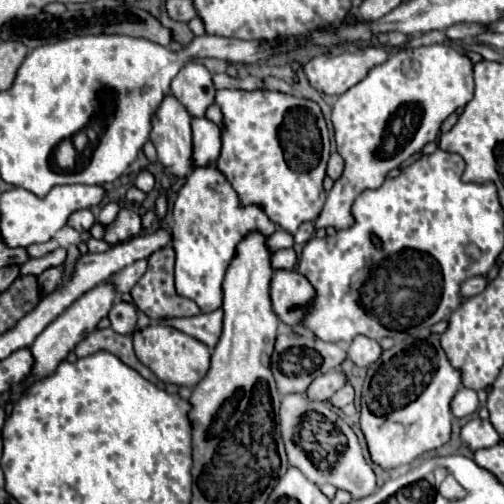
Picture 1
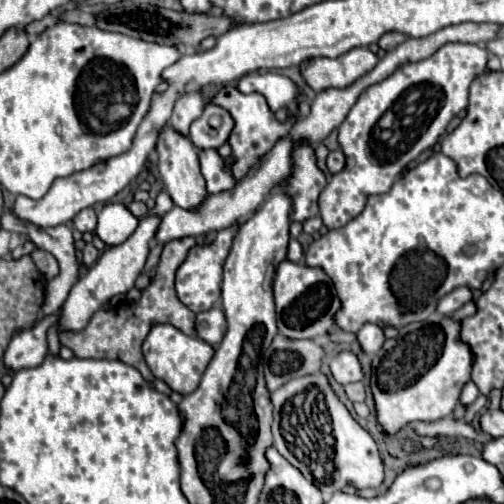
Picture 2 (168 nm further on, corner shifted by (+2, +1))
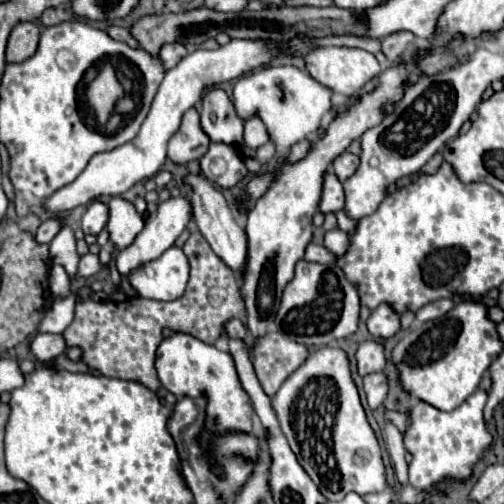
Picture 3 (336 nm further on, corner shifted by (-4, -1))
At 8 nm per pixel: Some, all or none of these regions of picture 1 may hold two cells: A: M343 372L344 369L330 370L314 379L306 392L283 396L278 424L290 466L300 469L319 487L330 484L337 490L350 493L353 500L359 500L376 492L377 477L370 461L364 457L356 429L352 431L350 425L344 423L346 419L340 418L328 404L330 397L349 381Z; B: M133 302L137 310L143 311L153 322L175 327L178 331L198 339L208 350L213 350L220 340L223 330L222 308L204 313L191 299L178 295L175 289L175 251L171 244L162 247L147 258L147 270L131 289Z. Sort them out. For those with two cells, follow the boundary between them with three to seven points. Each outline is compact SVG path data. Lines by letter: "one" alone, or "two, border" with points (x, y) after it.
A: two, border (305, 392), (304, 394), (309, 399), (327, 402)
B: two, border (201, 313), (192, 316), (167, 317), (160, 321)

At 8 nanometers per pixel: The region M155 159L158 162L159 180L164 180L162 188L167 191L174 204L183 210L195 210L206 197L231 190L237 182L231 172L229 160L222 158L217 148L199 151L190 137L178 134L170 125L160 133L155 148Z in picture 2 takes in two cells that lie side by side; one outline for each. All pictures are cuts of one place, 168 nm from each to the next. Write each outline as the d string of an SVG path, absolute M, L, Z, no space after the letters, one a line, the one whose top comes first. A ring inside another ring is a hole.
M170 125L163 128L156 143L155 159L158 162L159 180L164 180L162 188L167 191L174 204L183 210L195 210L206 200L206 197L209 197L206 179L202 176L198 160L198 152L190 137L178 134Z
M217 148L200 150L198 160L209 195L234 188L237 180L231 172L230 162L220 156Z

